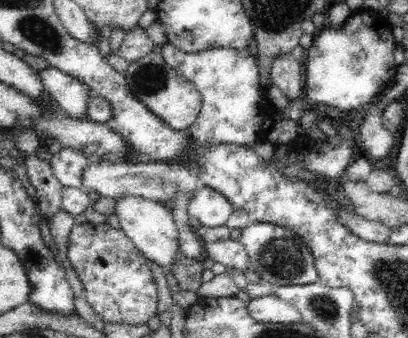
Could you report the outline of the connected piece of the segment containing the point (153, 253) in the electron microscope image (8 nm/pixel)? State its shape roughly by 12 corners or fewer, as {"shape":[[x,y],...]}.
{"shape":[[133,194],[114,214],[132,245],[164,272],[181,253],[170,208]]}

